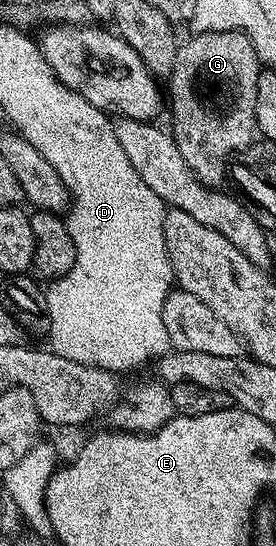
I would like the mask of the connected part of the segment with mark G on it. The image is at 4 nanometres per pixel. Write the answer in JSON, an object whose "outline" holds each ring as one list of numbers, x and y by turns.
{"outline":[[237,30,233,32,199,32,191,35,191,40,181,45,176,54,176,66,170,71,168,83,170,83,170,92,168,88,168,116,174,119,174,128,172,127,172,135,176,146,180,150,181,157,184,162,188,162,188,170,192,170,192,174,199,182,206,185,208,188,217,189,218,184,227,179,228,165,231,163,232,157,236,152,243,152,249,144,255,143,256,140,256,78,260,71,260,61,256,50,252,46,252,42,244,33]]}

